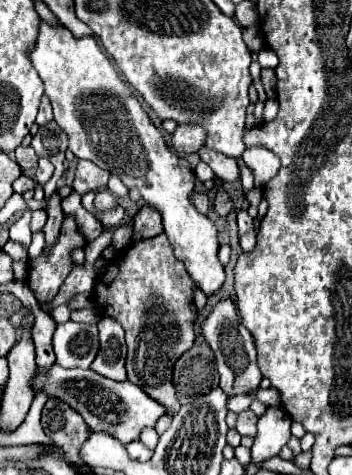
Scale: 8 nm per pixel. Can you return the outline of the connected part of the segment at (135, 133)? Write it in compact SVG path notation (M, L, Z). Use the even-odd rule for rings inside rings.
M42 21L38 41L30 59L46 85L46 95L50 97L50 103L54 107L54 121L70 137L68 149L78 159L90 159L100 169L118 175L128 189L138 189L144 201L162 215L164 233L168 235L168 241L178 261L186 265L190 277L206 295L216 293L224 283L224 267L216 257L218 255L216 225L206 215L202 215L192 203L192 191L196 181L190 163L170 151L162 133L154 127L148 113L142 109L142 103L132 95L132 89L120 79L118 71L112 67L110 59L100 49L96 39L94 37L76 39L66 27L50 27L46 21Z

